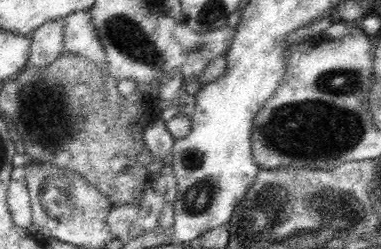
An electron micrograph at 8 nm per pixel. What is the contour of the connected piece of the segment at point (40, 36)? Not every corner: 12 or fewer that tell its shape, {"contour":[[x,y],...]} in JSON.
{"contour":[[60,17],[32,33],[27,65],[46,67],[63,52]]}

